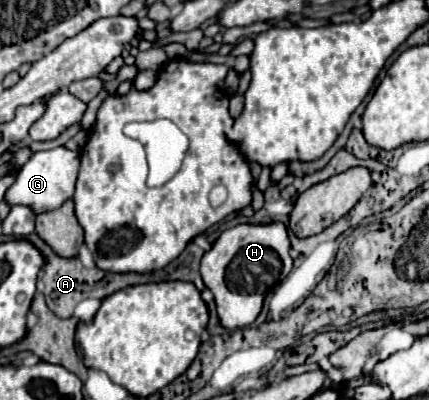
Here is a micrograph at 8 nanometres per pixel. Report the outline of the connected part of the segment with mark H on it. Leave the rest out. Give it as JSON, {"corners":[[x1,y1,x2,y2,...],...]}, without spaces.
{"corners":[[279,221,241,223,219,235,201,259,201,277,215,297,219,323,225,329,249,327,257,319,265,295,279,285,293,267,289,249,287,229]]}

